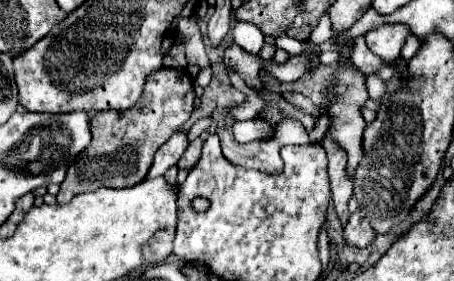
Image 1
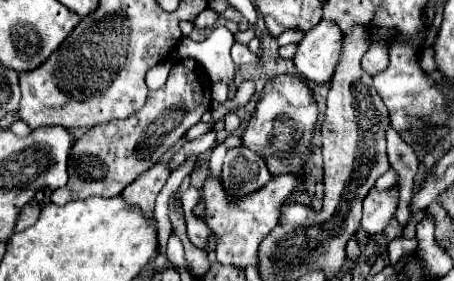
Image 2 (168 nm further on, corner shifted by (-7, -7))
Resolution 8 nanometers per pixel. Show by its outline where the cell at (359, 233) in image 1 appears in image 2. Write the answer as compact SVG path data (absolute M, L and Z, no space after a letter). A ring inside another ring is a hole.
M386 189L386 191L370 191L364 199L364 215L360 221L360 227L370 235L378 235L384 231L388 221L394 217L398 205L398 191Z

